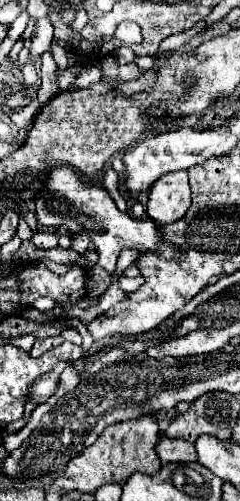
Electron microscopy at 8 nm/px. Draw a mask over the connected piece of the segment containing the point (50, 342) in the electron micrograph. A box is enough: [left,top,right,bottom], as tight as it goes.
[29,336,63,358]

